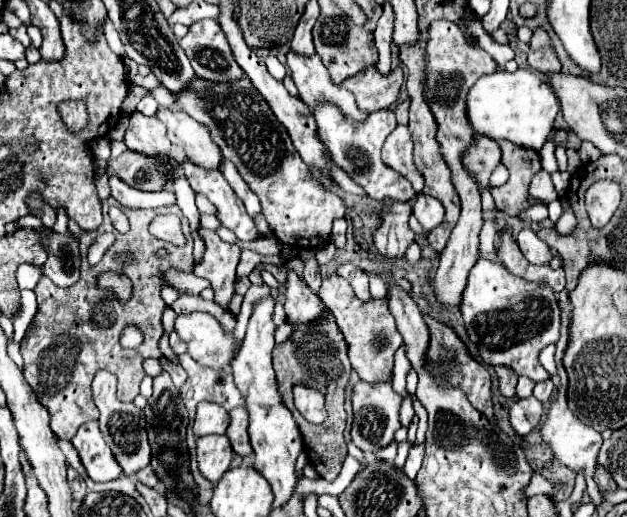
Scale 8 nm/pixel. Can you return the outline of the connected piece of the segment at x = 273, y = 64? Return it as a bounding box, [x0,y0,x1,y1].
[264,55,286,81]

